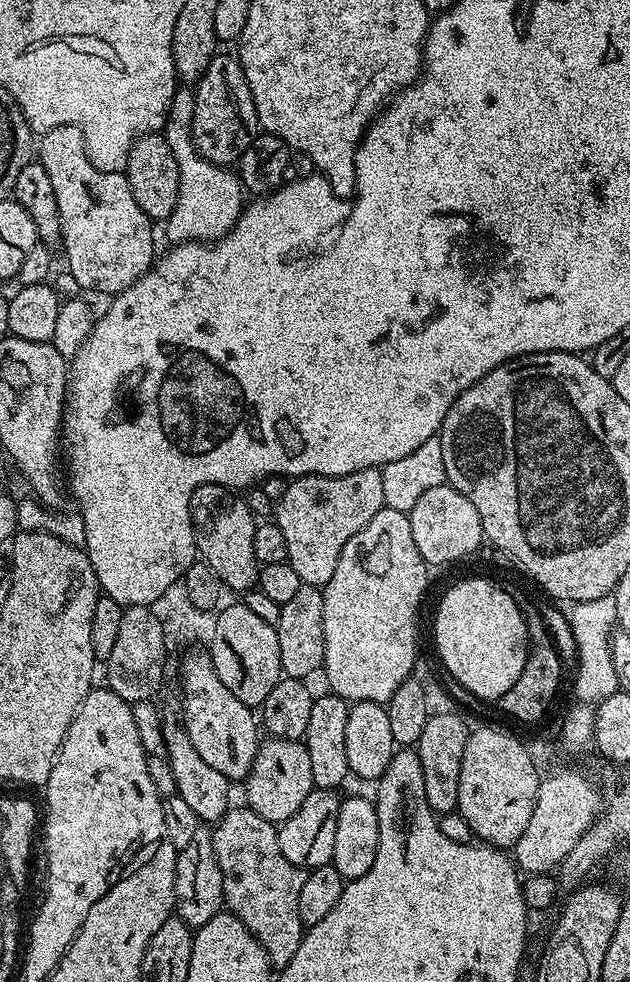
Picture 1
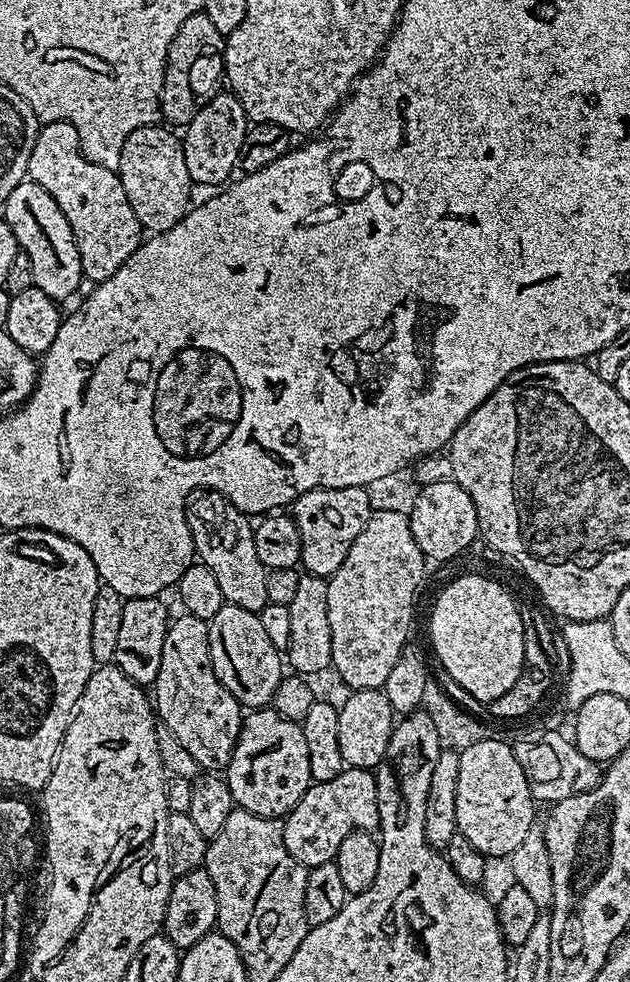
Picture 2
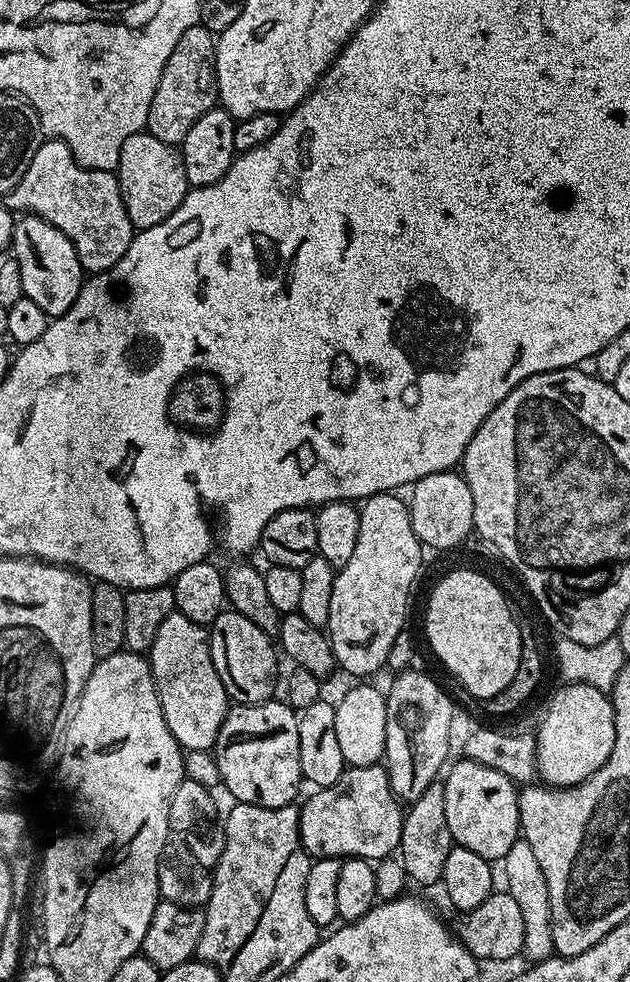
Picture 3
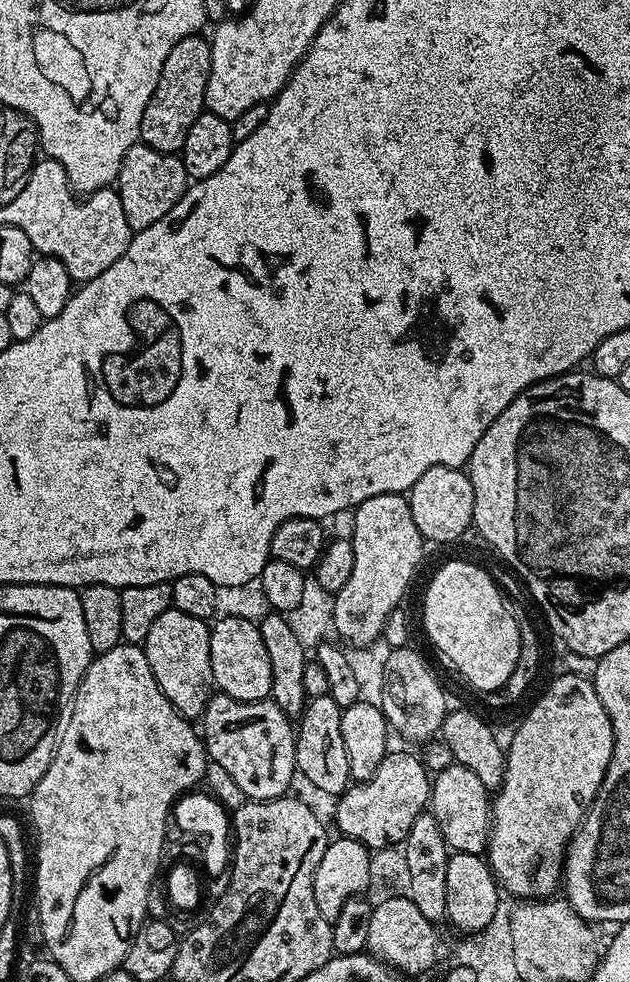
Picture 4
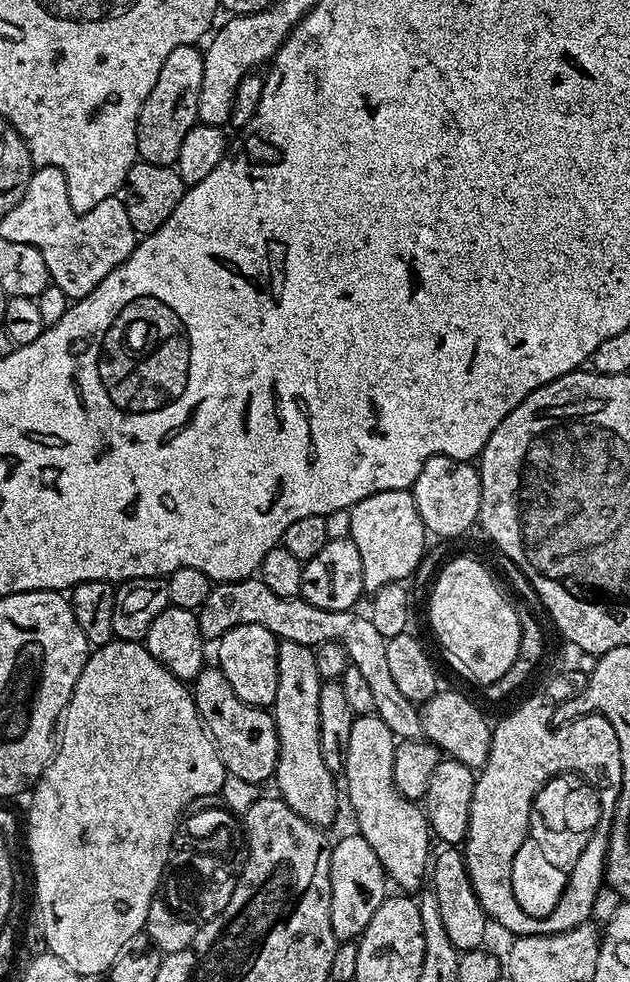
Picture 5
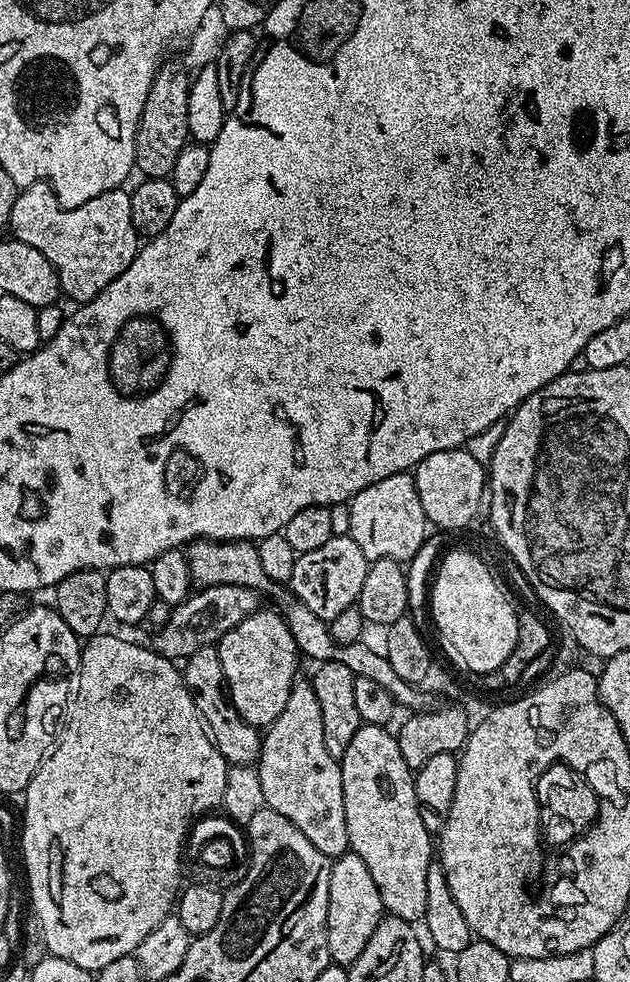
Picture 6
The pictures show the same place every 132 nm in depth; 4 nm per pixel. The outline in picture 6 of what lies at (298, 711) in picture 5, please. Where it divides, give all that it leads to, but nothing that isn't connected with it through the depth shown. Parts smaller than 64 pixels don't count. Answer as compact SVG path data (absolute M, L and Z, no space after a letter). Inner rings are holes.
M298 678L292 683L286 710L278 714L273 724L268 725L262 736L260 759L255 765L258 779L262 781L262 798L267 807L278 810L282 818L290 818L310 842L329 858L343 856L349 851L346 814L342 802L342 774L337 757L326 750L326 737L322 734L322 709L318 706L318 694L314 694L311 679Z

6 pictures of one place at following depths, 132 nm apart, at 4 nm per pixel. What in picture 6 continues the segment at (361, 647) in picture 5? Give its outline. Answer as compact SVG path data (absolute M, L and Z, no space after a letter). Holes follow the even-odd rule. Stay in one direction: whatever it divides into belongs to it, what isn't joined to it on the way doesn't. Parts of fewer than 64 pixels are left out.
M223 584L222 586L210 586L209 588L201 587L173 607L170 618L155 633L156 637L150 641L151 647L170 661L183 662L188 659L190 654L194 654L194 650L202 650L202 646L219 645L223 636L230 630L234 630L234 626L238 626L238 622L250 618L250 614L261 611L260 600L262 601L261 593L250 590L246 586L226 586Z

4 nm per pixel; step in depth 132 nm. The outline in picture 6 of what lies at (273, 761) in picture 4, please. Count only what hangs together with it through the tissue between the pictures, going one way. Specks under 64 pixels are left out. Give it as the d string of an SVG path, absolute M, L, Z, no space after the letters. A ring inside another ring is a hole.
M202 646L202 650L194 650L188 659L183 661L182 675L184 685L198 710L208 735L212 737L212 745L220 751L222 758L233 764L255 765L260 759L261 733L253 724L247 724L232 704L228 685L224 682L220 649L216 646Z

